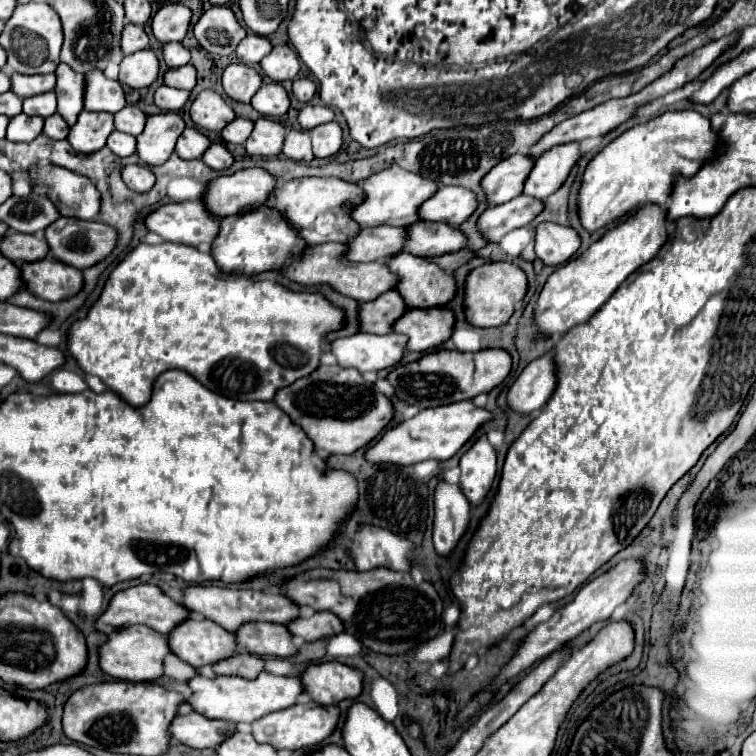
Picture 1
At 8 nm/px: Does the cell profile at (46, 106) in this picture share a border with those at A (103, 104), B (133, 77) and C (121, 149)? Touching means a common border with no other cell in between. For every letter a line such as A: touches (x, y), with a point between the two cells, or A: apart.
A: apart
B: apart
C: apart

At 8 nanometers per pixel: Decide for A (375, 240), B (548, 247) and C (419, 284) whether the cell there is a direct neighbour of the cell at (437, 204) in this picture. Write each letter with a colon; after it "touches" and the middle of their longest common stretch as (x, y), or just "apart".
A: apart
B: apart
C: apart

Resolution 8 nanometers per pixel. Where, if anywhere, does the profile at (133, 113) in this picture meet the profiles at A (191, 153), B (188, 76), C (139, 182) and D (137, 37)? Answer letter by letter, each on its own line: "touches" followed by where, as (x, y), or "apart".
A: apart
B: apart
C: apart
D: apart

